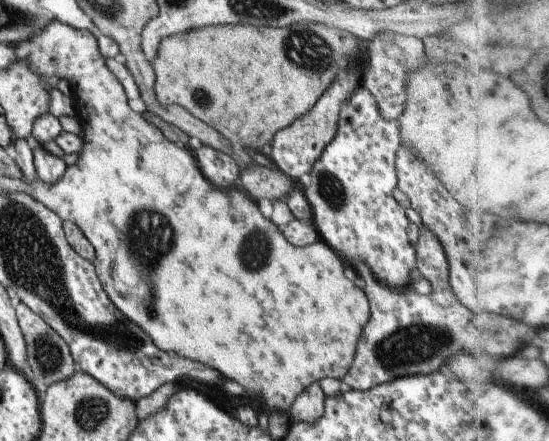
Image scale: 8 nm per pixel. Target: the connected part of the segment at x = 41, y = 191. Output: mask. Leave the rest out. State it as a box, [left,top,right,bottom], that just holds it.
[16,21,371,412]

